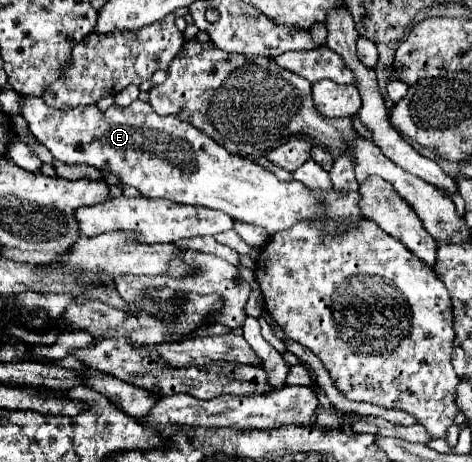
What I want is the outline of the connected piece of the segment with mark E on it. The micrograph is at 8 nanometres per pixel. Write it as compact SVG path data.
M41 98L23 100L21 116L53 158L65 164L89 164L115 174L121 184L137 188L145 198L167 198L177 204L221 210L235 220L257 224L269 234L291 228L303 218L327 220L327 226L321 226L321 230L333 234L345 230L341 224L361 218L357 192L343 196L331 190L323 194L307 190L297 180L279 182L267 168L261 168L249 158L233 156L213 138L181 122L177 116L155 114L149 102L135 100L127 108L113 104L105 112L95 104L61 112L49 108Z

